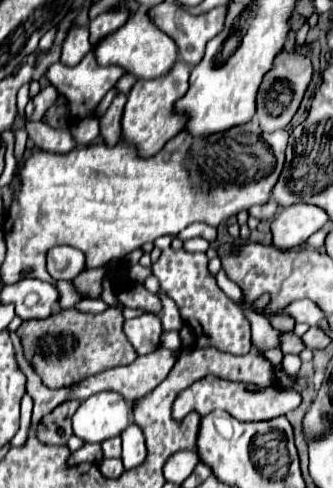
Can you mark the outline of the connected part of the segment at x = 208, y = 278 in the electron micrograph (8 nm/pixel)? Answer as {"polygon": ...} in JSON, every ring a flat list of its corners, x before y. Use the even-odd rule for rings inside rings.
{"polygon":[[169,247,162,251,157,262,152,264,152,273,160,280,161,291,172,298,176,303,182,320,184,322,196,322,195,335,198,340,202,340,202,336,206,336,206,344,208,346,216,346,222,352,230,352,230,354,248,354,250,352,250,324,246,320,246,316,242,314,242,308,238,304,234,304,216,284,216,278,210,274,208,270,208,256,206,254,198,254,198,252,186,252,184,248,175,250]]}

